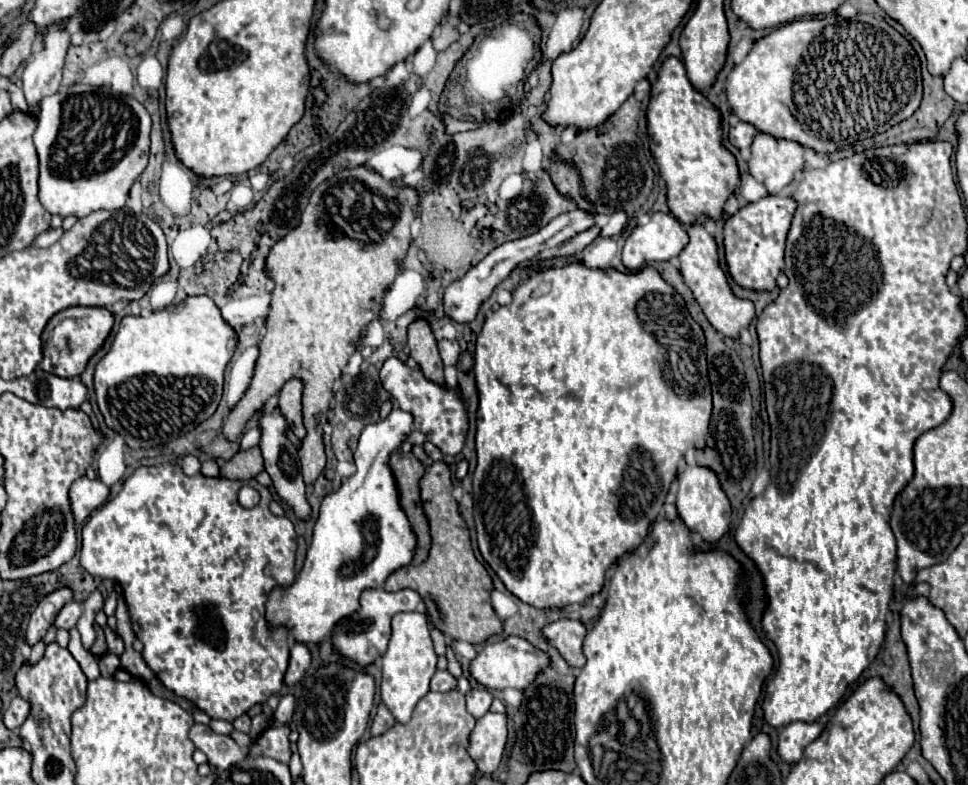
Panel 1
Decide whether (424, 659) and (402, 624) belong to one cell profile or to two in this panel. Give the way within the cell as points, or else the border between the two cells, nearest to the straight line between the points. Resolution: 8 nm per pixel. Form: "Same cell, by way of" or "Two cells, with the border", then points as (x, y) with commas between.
Same cell, by way of (414, 658), (416, 641)

